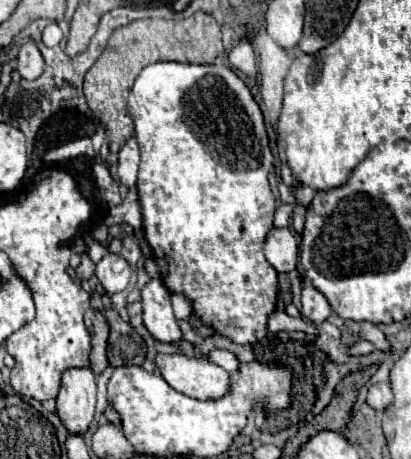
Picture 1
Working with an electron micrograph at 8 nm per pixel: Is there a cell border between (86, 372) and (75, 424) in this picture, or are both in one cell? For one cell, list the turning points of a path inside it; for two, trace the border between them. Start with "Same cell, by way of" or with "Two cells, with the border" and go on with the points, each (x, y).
Same cell, by way of (70, 404), (71, 423)

